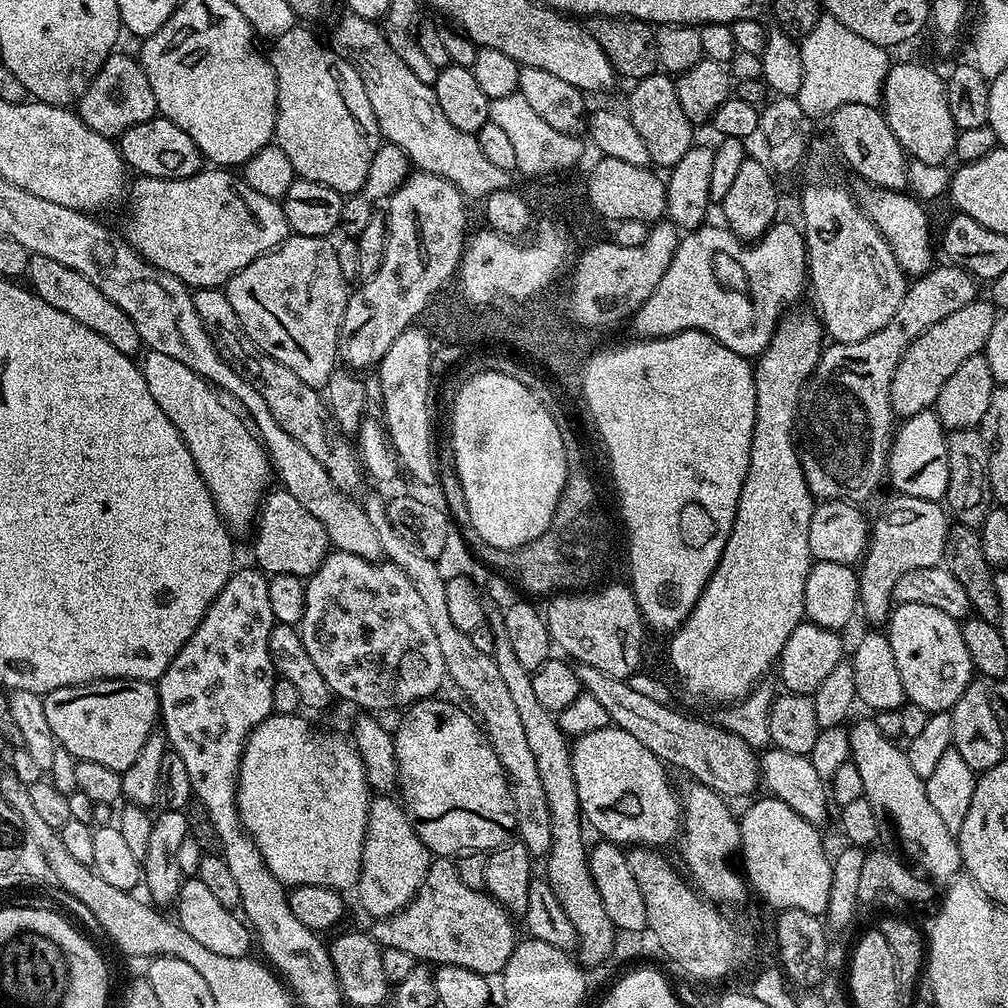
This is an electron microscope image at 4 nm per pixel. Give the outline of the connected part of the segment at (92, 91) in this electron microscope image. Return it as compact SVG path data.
M113 54L109 56L98 70L98 74L90 82L88 89L80 95L78 114L82 118L82 122L86 122L86 126L90 126L90 130L109 138L119 138L126 130L153 119L157 115L154 90L150 90L150 82L142 70L139 59L135 55L119 56L119 54Z

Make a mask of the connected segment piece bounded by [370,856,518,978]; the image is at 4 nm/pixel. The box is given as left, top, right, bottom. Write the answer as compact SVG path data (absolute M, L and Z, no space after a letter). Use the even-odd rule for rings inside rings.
M436 856L432 865L426 870L426 878L418 890L418 894L401 912L395 912L393 916L381 916L370 928L370 934L381 949L403 950L410 954L417 962L427 962L432 966L449 964L450 966L462 966L466 970L474 970L478 974L492 978L494 974L503 973L510 954L516 948L518 935L514 925L514 917L494 897L487 892L470 890L458 878L455 859L447 856Z

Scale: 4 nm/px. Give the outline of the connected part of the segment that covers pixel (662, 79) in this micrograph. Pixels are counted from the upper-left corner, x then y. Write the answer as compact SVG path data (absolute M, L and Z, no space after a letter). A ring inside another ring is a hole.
M655 72L637 81L631 88L633 90L626 105L628 117L645 140L652 164L660 168L671 168L686 154L686 150L693 147L696 128L680 105L675 79L666 73Z

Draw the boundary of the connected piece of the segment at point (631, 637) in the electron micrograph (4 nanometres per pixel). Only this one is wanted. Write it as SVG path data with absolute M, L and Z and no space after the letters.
M627 583L602 587L553 595L548 601L553 600L546 607L548 629L553 645L559 651L561 648L565 652L561 653L577 665L595 666L597 670L606 670L606 674L614 674L614 678L627 680L637 675L639 668L636 667L644 652L646 625Z

